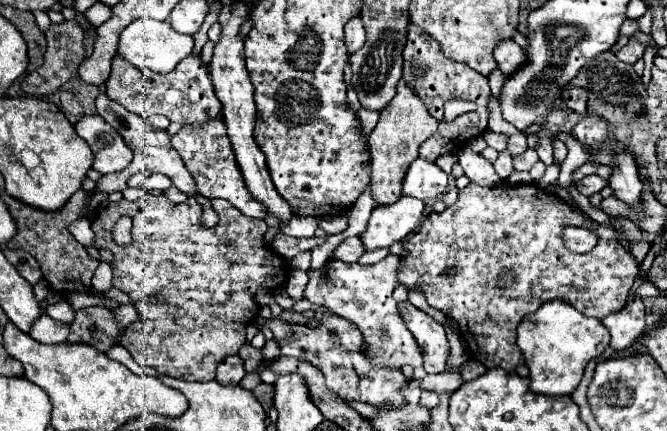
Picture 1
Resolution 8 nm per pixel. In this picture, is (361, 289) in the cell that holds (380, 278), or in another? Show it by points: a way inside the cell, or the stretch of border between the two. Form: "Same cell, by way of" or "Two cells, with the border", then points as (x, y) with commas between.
Same cell, by way of (370, 284)

